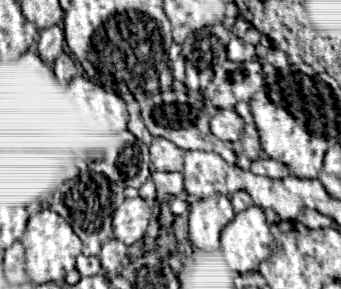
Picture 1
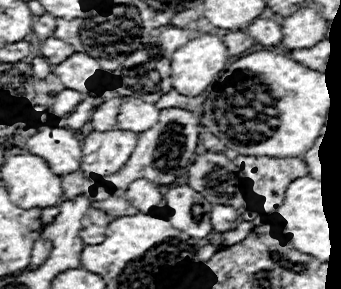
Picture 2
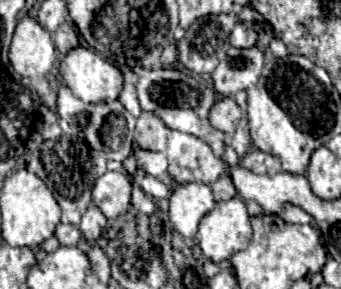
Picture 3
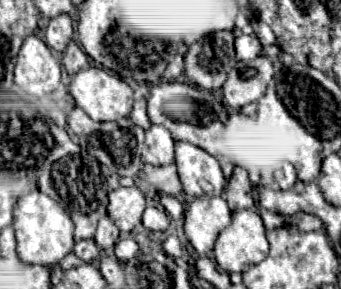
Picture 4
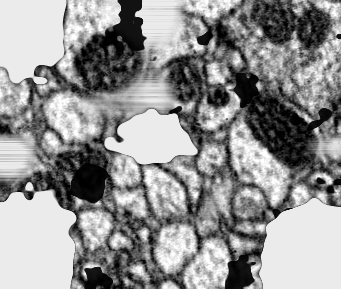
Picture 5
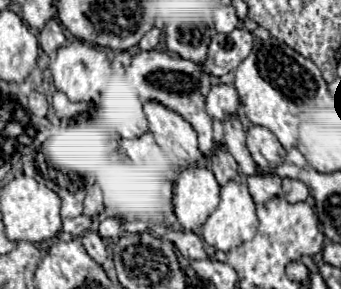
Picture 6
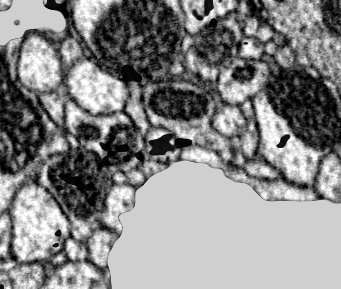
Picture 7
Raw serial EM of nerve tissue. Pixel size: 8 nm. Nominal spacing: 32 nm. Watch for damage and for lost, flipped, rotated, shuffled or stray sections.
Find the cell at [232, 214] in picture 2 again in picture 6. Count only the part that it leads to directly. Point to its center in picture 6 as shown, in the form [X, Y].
[226, 22]

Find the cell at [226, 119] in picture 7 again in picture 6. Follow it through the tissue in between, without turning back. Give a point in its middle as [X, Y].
[223, 100]

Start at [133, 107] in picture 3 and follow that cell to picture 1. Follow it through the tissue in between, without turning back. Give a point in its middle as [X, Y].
[137, 127]

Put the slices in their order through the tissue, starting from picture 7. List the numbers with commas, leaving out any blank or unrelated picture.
7, 1, 3, 2, 4, 5, 6

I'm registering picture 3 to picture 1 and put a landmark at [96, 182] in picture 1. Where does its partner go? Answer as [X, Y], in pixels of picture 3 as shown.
[76, 148]

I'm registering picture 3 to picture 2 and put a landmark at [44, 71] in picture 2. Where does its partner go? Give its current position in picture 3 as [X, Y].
[115, 228]

